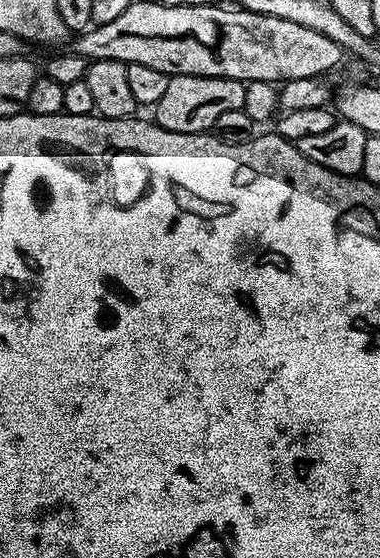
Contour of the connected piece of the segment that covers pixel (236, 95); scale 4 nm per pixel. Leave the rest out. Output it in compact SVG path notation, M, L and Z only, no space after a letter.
M185 74L170 76L165 94L160 97L157 105L152 106L152 120L167 131L175 131L176 133L205 133L212 130L215 119L219 119L219 115L223 115L227 111L243 109L245 87L246 82L236 81L233 78L196 77L195 75Z

